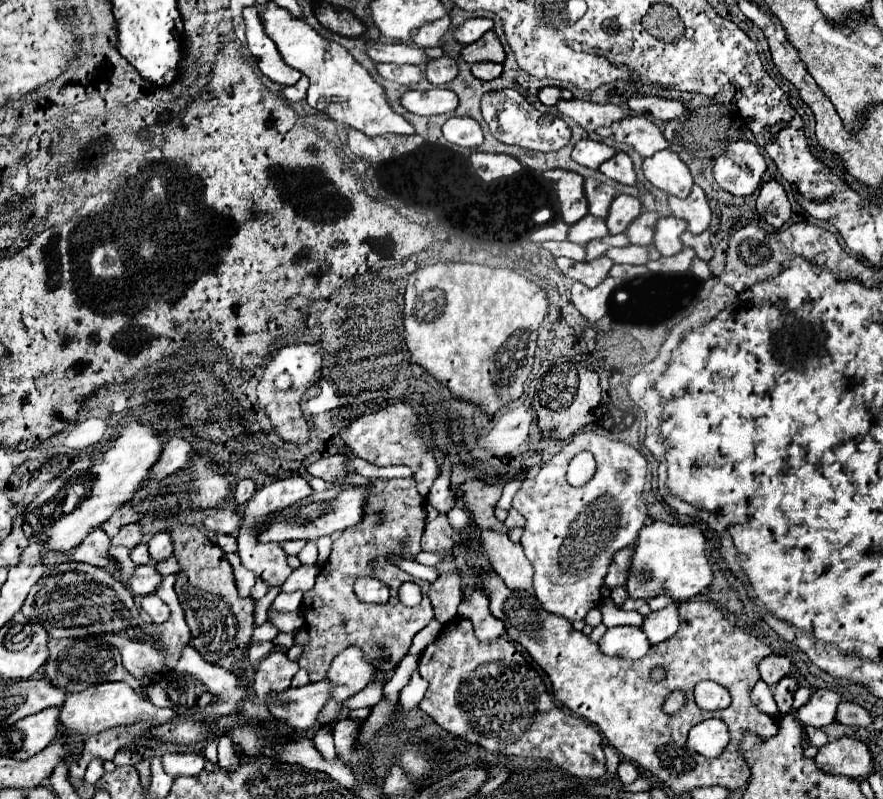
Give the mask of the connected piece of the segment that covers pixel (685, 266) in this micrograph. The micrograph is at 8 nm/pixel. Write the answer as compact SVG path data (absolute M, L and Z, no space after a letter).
M685 247L681 253L673 257L661 257L657 261L649 261L647 267L653 273L685 273L689 271L693 257L695 257L695 251L691 247Z

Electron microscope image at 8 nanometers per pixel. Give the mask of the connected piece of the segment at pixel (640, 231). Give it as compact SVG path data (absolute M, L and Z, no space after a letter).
M641 213L627 229L629 241L633 245L649 245L653 241L657 221L659 221L659 215L655 213Z

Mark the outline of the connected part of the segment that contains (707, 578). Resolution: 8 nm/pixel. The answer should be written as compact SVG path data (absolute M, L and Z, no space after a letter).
M653 521L651 525L645 525L639 531L639 541L633 555L633 569L629 575L629 583L625 585L629 595L635 599L669 595L679 603L695 599L713 583L713 569L705 545L707 539L697 527L681 527L665 521Z

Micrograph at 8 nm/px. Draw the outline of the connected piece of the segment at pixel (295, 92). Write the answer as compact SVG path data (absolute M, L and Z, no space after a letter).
M305 75L291 87L283 87L283 95L289 101L303 101L305 99L305 91L309 87L309 79L305 79Z

